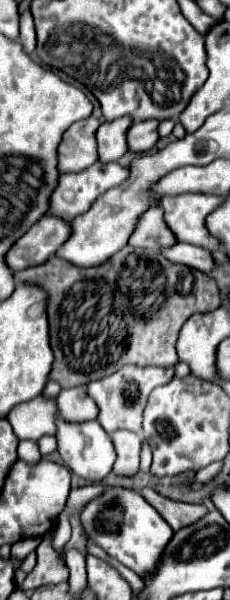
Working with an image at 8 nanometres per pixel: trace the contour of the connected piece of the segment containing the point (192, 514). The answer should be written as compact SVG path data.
M143 487L141 495L147 499L149 505L153 505L157 509L157 513L169 523L169 527L173 531L187 527L187 525L195 523L197 519L201 519L203 515L207 515L205 505L191 505L191 503L183 503L183 501L173 501L173 499L159 495L151 487Z

